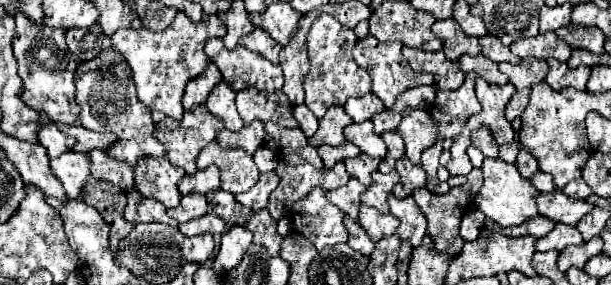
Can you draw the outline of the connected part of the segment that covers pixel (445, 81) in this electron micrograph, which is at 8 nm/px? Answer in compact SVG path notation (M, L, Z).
M403 46L402 54L413 70L428 72L435 76L435 86L439 90L455 90L463 84L465 74L457 60L447 60L444 52L427 52Z

